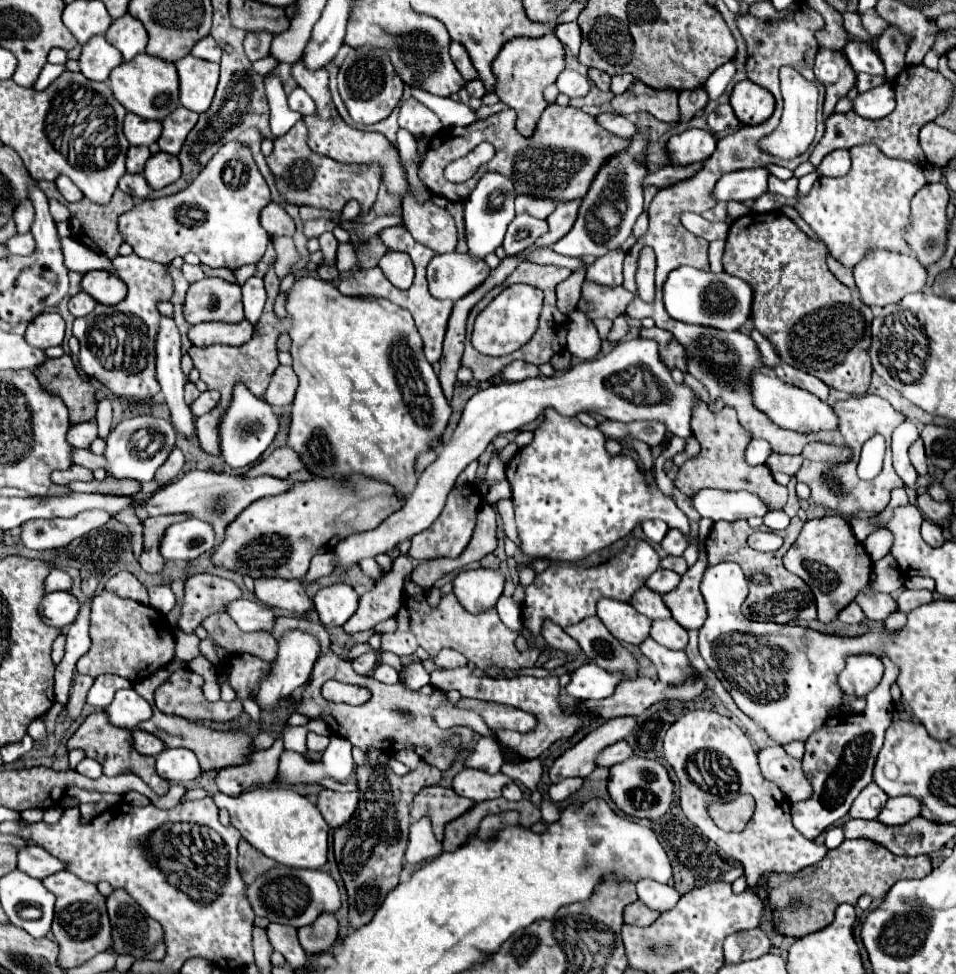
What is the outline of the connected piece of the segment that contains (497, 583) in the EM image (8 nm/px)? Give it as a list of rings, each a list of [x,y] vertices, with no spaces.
[[[469,569],[455,577],[453,593],[467,611],[479,613],[495,607],[503,593],[503,585],[505,575],[499,569]]]

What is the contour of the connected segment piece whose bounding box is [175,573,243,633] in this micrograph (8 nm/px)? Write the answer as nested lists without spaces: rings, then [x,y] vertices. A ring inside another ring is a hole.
[[[207,573],[193,575],[185,583],[185,597],[175,629],[193,633],[207,615],[223,613],[227,609],[227,603],[241,597],[241,589],[229,579],[221,579]]]

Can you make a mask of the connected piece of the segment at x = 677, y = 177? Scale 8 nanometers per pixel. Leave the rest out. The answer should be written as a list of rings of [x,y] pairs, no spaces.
[[[695,163],[695,165],[685,165],[685,167],[679,167],[679,165],[665,165],[665,167],[661,167],[659,171],[655,171],[655,173],[647,173],[645,175],[645,179],[643,179],[643,187],[649,187],[649,185],[653,185],[653,187],[659,187],[659,189],[663,189],[663,187],[669,187],[669,185],[673,185],[673,183],[679,183],[679,181],[685,181],[685,179],[689,179],[689,177],[693,177],[697,171],[699,171],[699,165],[701,163]]]

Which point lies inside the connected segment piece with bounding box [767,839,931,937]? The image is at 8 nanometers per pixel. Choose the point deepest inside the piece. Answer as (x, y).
(805, 902)

